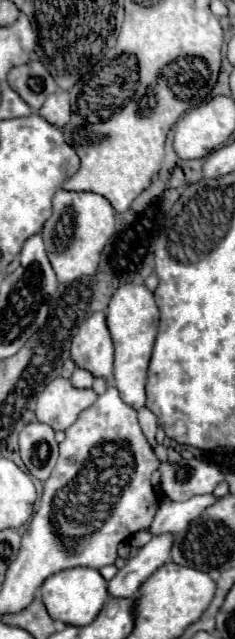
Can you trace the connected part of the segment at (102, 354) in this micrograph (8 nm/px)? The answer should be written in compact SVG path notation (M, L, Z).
M102 311L94 313L84 321L84 325L80 325L72 339L70 357L80 369L90 371L94 377L100 377L110 385L114 347L106 327L106 315Z

